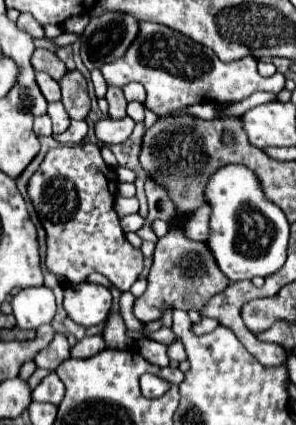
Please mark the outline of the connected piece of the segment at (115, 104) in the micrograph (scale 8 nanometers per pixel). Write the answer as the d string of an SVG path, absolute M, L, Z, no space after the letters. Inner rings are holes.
M108 86L106 100L108 100L108 106L110 106L110 110L108 110L110 118L124 118L126 116L126 98L122 94L122 88Z

